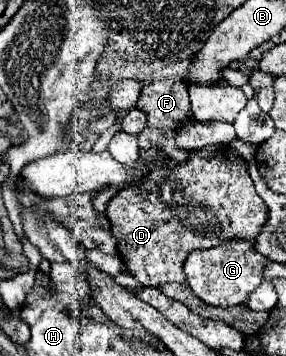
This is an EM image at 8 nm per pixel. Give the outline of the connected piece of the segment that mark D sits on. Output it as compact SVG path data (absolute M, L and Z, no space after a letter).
M205 146L189 154L187 164L165 166L149 174L149 182L141 190L121 190L117 198L107 204L107 218L111 232L117 238L119 256L125 262L129 274L143 286L159 286L161 282L183 282L183 262L191 250L211 248L229 238L255 240L261 232L269 212L265 202L255 192L253 180L247 172L247 162L237 158L229 146Z

